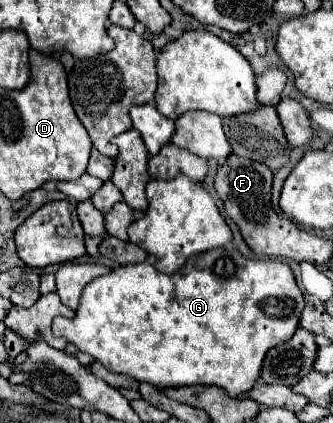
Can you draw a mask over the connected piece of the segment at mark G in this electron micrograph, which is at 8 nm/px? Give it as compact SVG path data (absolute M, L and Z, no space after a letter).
M214 248L204 252L204 270L198 270L194 266L194 260L190 258L182 270L178 270L176 274L164 274L158 272L154 268L156 258L148 256L146 262L140 264L126 264L120 266L116 270L110 270L106 276L100 276L92 282L88 282L88 286L82 290L82 298L78 304L78 310L74 314L74 318L62 318L58 316L52 322L52 330L56 336L66 338L68 342L74 342L78 346L80 352L86 352L90 356L94 356L98 362L102 362L108 370L118 372L118 374L128 374L132 378L136 378L138 382L148 382L154 384L156 388L164 388L164 386L188 386L188 384L206 384L206 386L220 386L222 390L226 390L228 396L238 396L242 392L252 390L252 386L256 384L256 380L260 378L260 368L262 368L262 360L266 356L266 352L278 344L284 344L294 330L298 328L298 320L300 314L304 310L304 296L302 290L296 286L294 274L290 270L290 266L286 262L280 260L248 260L244 258L236 248Z

